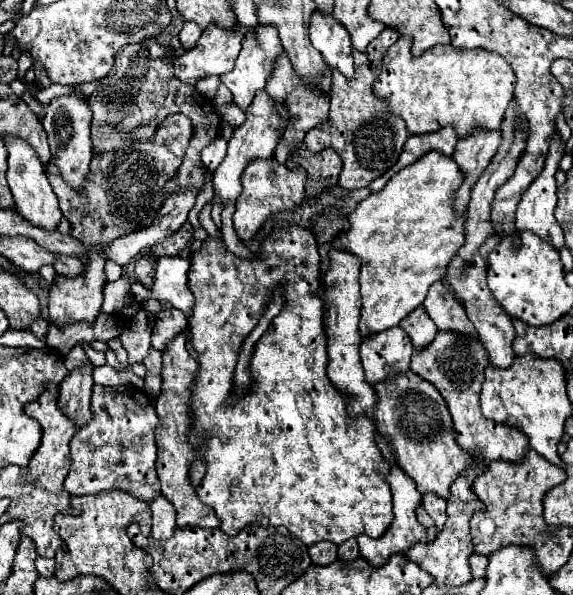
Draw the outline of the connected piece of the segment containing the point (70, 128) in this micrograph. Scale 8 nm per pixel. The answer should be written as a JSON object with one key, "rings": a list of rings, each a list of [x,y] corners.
{"rings":[[[71,91],[63,97],[55,97],[51,99],[51,103],[45,107],[45,117],[43,117],[43,127],[47,131],[49,137],[49,145],[51,145],[51,155],[53,155],[53,163],[61,169],[61,175],[67,183],[71,183],[71,187],[79,187],[83,185],[83,179],[87,177],[87,167],[93,155],[93,147],[91,147],[91,109],[87,99],[77,93]]]}

